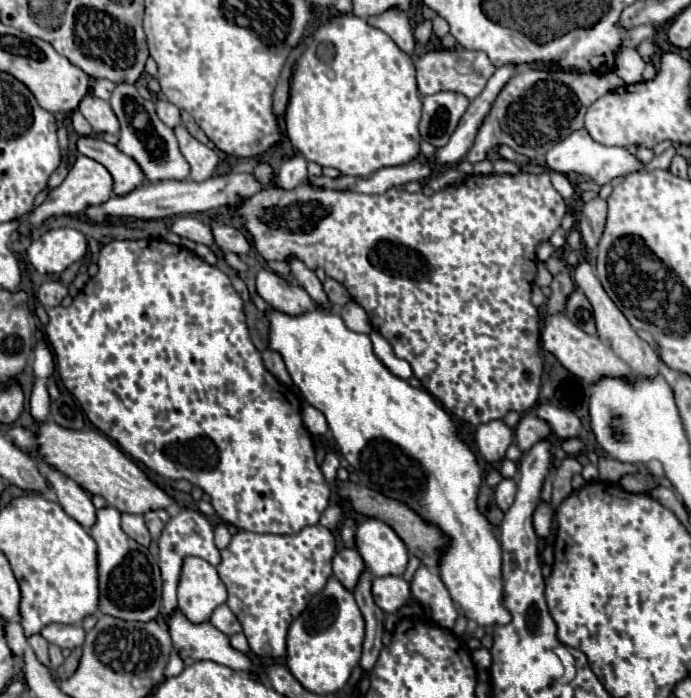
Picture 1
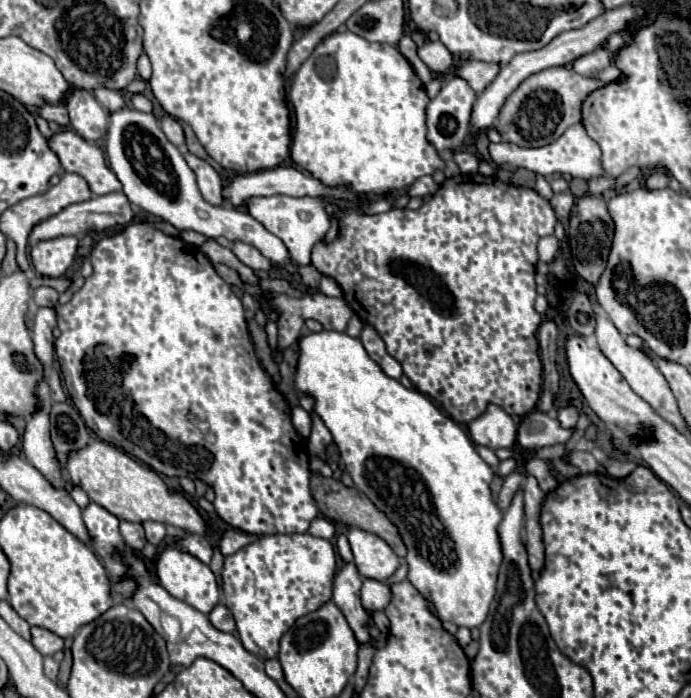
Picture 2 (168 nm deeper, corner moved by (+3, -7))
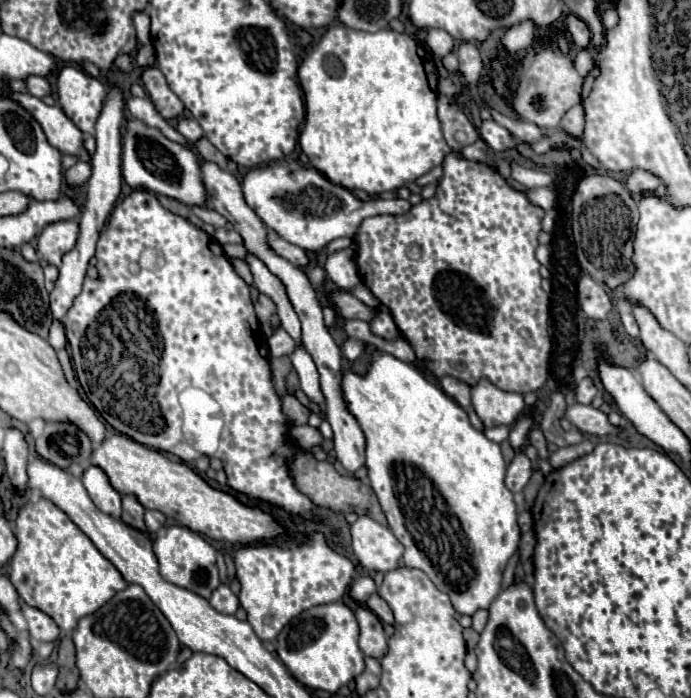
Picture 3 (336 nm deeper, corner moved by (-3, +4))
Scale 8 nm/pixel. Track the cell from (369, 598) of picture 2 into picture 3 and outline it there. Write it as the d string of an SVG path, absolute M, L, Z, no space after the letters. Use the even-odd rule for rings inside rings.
M356 577L354 583L352 583L352 589L350 589L350 595L354 597L354 601L358 603L366 603L368 597L376 591L376 583L372 577Z

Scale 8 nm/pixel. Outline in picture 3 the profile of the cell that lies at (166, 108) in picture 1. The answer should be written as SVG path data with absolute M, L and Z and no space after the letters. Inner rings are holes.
M178 119L176 129L178 129L178 131L186 137L186 141L192 143L192 145L194 145L194 141L198 141L198 139L204 135L204 131L202 131L202 127L198 125L196 119Z

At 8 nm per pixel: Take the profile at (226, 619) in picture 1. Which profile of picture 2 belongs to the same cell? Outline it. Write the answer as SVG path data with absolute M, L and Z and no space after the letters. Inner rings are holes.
M216 604L216 608L212 608L212 612L208 614L210 622L214 628L222 630L222 632L234 632L236 626L234 626L234 616L232 612L224 606L224 604Z

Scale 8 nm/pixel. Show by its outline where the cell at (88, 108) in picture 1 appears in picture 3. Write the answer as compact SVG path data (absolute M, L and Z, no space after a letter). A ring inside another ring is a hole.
M64 67L58 73L56 93L58 105L74 121L74 125L78 125L82 133L94 135L94 125L102 113L108 93L106 87L80 67Z

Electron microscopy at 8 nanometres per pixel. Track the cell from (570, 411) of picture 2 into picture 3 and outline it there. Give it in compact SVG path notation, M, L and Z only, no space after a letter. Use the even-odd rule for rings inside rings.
M586 377L586 379L576 387L576 401L582 403L582 405L590 405L590 401L592 401L594 395L596 395L596 387L594 387L592 379Z

